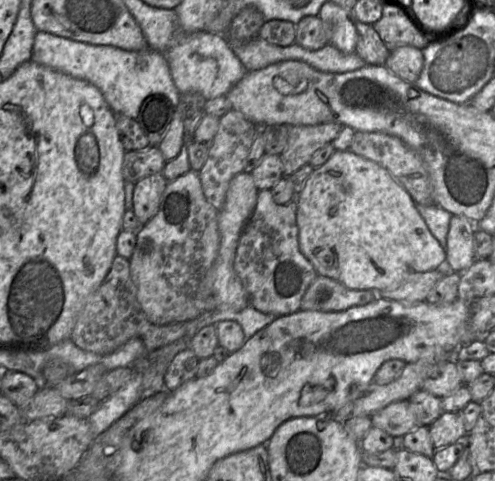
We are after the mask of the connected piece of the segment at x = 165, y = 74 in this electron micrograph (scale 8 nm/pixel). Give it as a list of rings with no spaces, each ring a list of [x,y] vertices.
[[[37,30],[31,60],[91,83],[101,91],[117,115],[136,119],[144,99],[155,94],[165,96],[174,106],[178,104],[180,93],[172,80],[168,62],[162,53],[150,48],[138,52],[126,51],[113,46],[78,42]]]

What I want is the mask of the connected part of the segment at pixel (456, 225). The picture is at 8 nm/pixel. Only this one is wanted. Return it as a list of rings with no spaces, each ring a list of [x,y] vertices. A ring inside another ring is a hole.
[[[452,215],[449,231],[447,235],[447,249],[445,250],[446,262],[445,262],[445,266],[440,269],[445,269],[445,272],[462,273],[463,271],[465,271],[468,267],[472,265],[472,263],[476,260],[474,234],[477,231],[479,230],[476,228],[475,223],[470,221],[467,217],[463,215]]]

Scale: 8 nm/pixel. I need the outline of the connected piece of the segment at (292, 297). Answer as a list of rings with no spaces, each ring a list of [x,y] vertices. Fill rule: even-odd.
[[[270,189],[259,190],[255,208],[236,249],[234,270],[256,310],[276,317],[300,310],[301,300],[318,273],[299,248],[297,203],[277,204]]]

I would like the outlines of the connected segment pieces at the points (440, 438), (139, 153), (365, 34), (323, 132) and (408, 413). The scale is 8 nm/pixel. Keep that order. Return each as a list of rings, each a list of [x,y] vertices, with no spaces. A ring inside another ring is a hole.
[[[443,412],[430,426],[429,431],[436,450],[458,442],[467,432],[460,412]]]
[[[158,146],[126,151],[123,157],[122,174],[125,181],[135,183],[145,176],[162,173],[165,163],[166,160]]]
[[[357,21],[357,44],[356,53],[371,65],[384,65],[390,55],[381,37],[372,25]]]
[[[329,122],[317,125],[288,125],[288,143],[280,154],[284,177],[309,164],[314,153],[338,136],[343,125]]]
[[[408,400],[389,404],[371,416],[372,427],[379,428],[392,437],[405,436],[418,426],[416,413]]]

